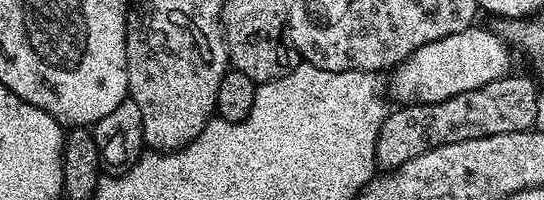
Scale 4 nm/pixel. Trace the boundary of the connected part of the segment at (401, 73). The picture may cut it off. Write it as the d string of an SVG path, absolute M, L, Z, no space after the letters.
M471 26L460 30L460 34L448 34L436 42L428 42L416 50L404 62L400 62L389 73L388 96L399 105L435 104L468 90L480 90L488 82L511 75L510 55L512 49L497 32L489 27Z

